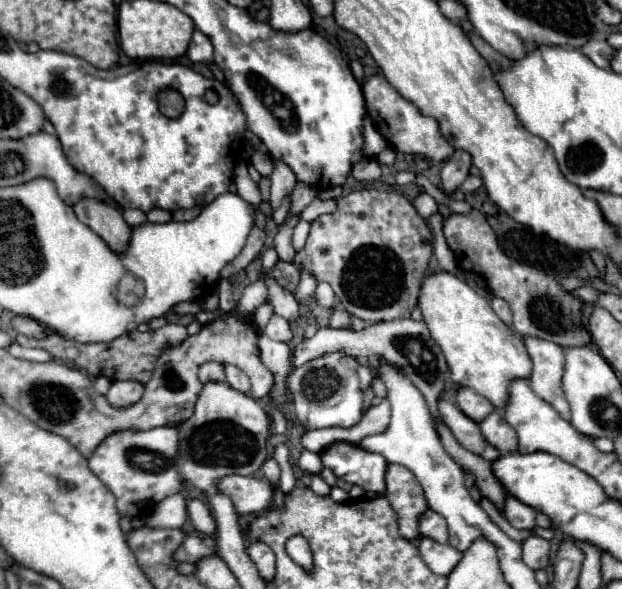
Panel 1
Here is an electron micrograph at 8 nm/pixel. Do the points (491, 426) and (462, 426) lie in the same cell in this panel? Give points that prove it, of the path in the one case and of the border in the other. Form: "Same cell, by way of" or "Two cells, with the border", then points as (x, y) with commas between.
Two cells, with the border (479, 424), (480, 431), (481, 434), (484, 436), (484, 439), (488, 441), (488, 443), (490, 443), (492, 447), (495, 447), (501, 453), (501, 455)

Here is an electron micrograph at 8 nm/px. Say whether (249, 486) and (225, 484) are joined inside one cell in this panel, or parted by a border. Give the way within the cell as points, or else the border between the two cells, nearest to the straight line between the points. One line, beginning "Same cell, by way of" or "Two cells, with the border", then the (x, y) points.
Same cell, by way of (237, 479)

